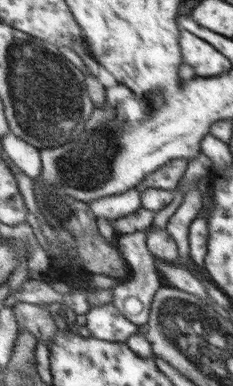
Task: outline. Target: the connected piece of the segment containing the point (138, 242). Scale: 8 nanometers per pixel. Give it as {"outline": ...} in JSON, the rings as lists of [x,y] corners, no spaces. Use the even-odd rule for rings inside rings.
{"outline":[[[146,230],[136,231],[136,233],[119,236],[115,239],[114,243],[118,251],[124,256],[124,259],[129,263],[133,277],[122,284],[116,289],[113,289],[113,302],[112,305],[126,317],[142,329],[146,326],[149,319],[150,311],[152,310],[152,303],[154,294],[159,290],[162,285],[160,283],[160,273],[157,271],[153,255],[147,249],[146,245]]]}

